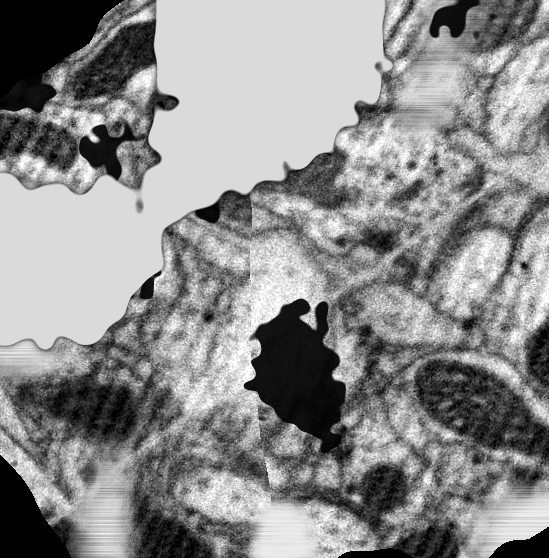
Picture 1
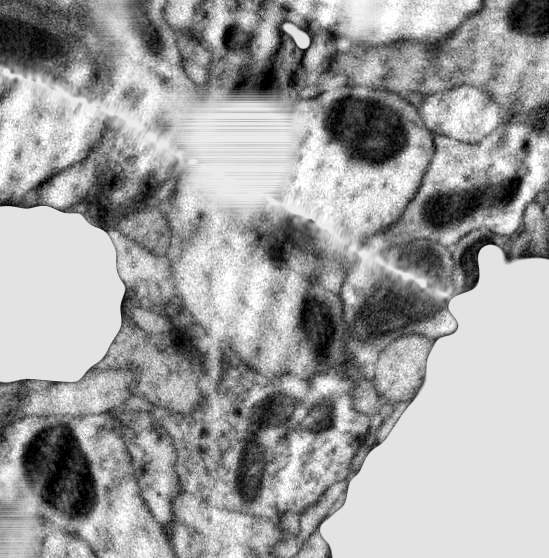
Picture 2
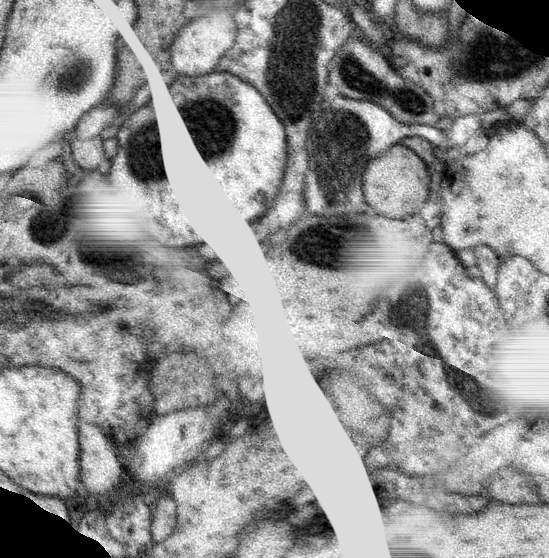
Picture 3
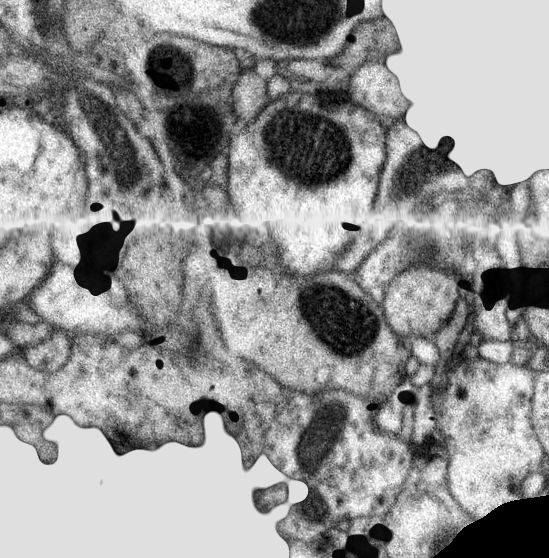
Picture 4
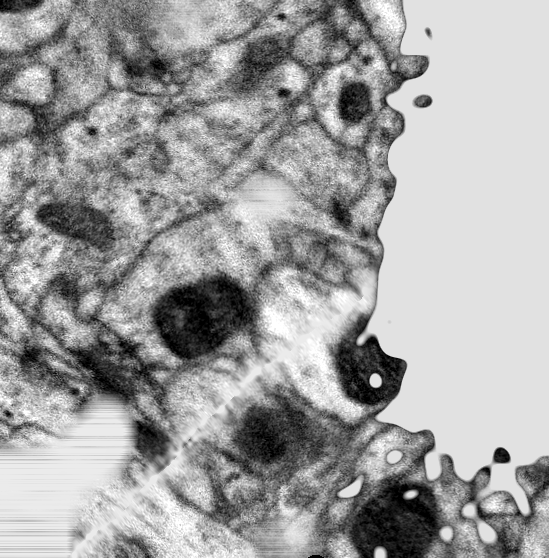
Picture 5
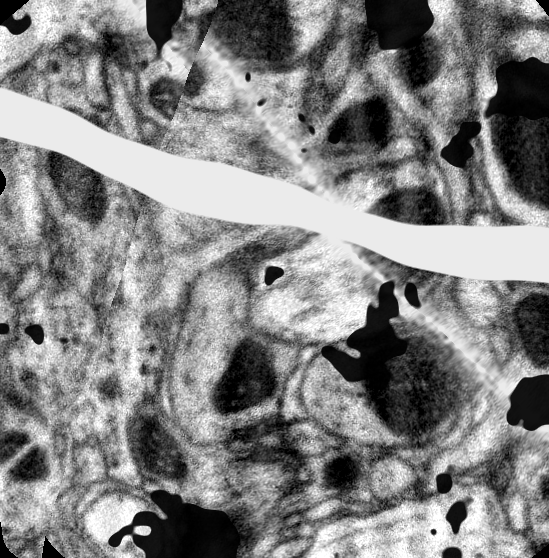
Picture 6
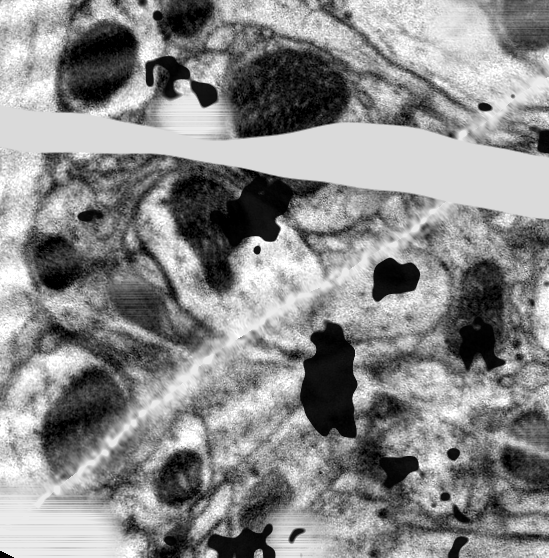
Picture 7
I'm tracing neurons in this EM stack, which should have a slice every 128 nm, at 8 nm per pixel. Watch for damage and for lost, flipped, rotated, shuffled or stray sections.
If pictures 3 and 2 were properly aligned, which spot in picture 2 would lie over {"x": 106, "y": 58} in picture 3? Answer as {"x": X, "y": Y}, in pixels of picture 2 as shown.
{"x": 398, "y": 40}

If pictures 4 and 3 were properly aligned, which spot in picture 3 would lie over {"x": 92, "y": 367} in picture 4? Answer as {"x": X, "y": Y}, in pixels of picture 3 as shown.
{"x": 193, "y": 506}

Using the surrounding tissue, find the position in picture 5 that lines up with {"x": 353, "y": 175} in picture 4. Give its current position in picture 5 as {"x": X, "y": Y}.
{"x": 337, "y": 398}

